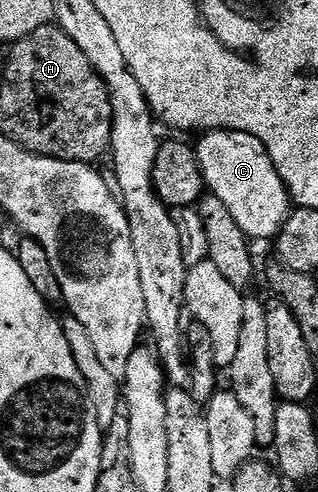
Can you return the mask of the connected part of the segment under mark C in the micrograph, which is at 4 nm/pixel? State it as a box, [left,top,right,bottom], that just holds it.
[195,129,291,239]

